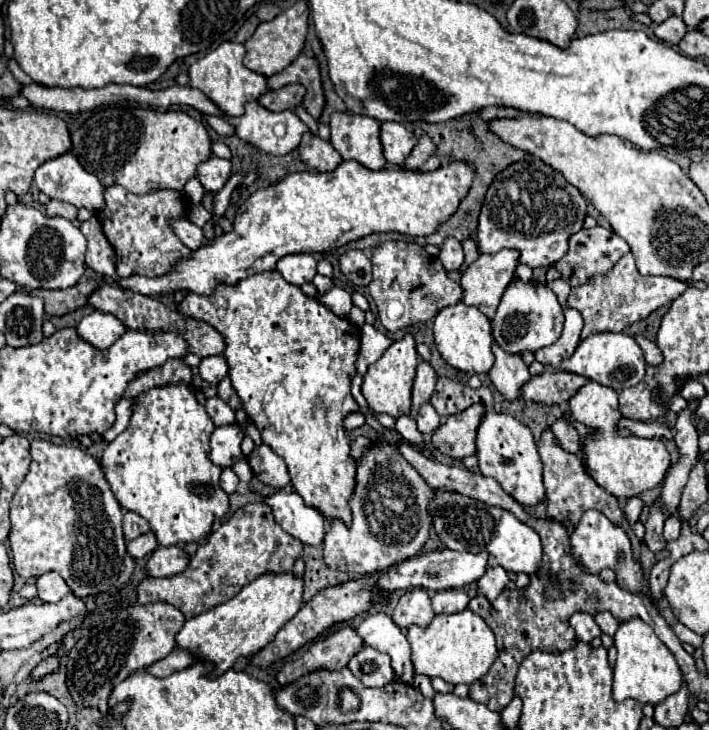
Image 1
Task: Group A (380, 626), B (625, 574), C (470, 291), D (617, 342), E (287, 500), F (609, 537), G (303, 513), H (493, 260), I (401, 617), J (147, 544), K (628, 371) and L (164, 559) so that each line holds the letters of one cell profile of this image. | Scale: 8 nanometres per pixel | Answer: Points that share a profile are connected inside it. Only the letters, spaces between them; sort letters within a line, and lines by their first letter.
A
B F
C H
D K
E G
I
J
L

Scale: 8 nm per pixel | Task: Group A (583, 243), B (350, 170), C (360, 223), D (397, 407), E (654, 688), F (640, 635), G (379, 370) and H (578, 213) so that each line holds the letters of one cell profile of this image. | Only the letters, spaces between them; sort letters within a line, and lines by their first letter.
A
B C
D G
E F
H

